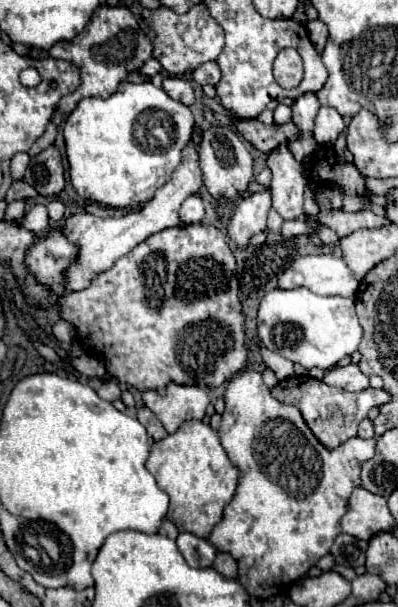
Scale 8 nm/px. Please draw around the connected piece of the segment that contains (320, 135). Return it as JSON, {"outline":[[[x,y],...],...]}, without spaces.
{"outline":[[[321,106],[317,118],[315,118],[315,130],[313,130],[313,136],[317,140],[319,146],[333,146],[337,136],[343,132],[345,124],[343,124],[343,118],[341,114],[331,108],[331,106]]]}

